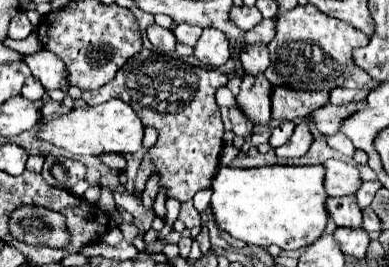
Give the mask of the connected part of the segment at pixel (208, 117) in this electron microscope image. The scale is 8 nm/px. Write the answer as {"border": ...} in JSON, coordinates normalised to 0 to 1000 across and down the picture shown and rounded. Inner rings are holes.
{"border":[[[370,184],[355,199],[355,273],[334,273],[334,333],[324,318],[324,273],[303,273],[293,303],[257,326],[252,348],[216,348],[211,371],[226,393],[252,393],[303,363],[350,416],[375,476],[406,476],[406,536],[396,543],[396,566],[370,581],[355,633],[350,715],[365,723],[380,655],[401,640],[432,738],[483,753],[504,715],[545,693],[560,633],[576,468],[550,348],[566,318],[581,318],[581,303],[586,288],[555,258],[494,251],[468,221]],[[375,251],[406,251],[406,281],[375,273]]]}

